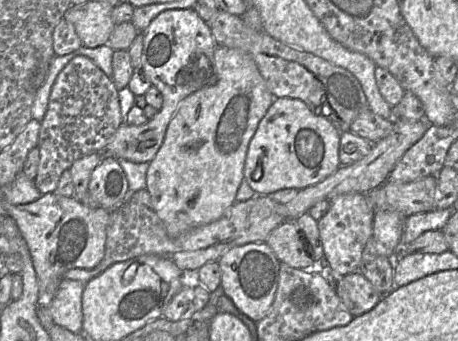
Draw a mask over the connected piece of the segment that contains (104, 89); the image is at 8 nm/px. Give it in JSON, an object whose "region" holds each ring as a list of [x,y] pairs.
{"region":[[[76,55],[59,72],[52,87],[48,108],[38,137],[40,152],[34,183],[40,193],[52,193],[64,170],[78,159],[93,152],[102,152],[123,123],[118,89],[90,58]]]}

